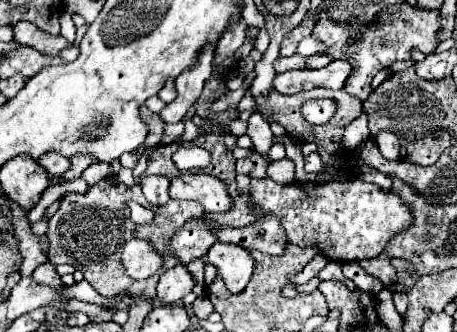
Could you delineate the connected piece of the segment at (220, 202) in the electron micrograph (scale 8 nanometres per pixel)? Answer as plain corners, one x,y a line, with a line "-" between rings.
210,173
180,175
172,179
170,197
198,201
208,213
226,213
232,209
228,185

